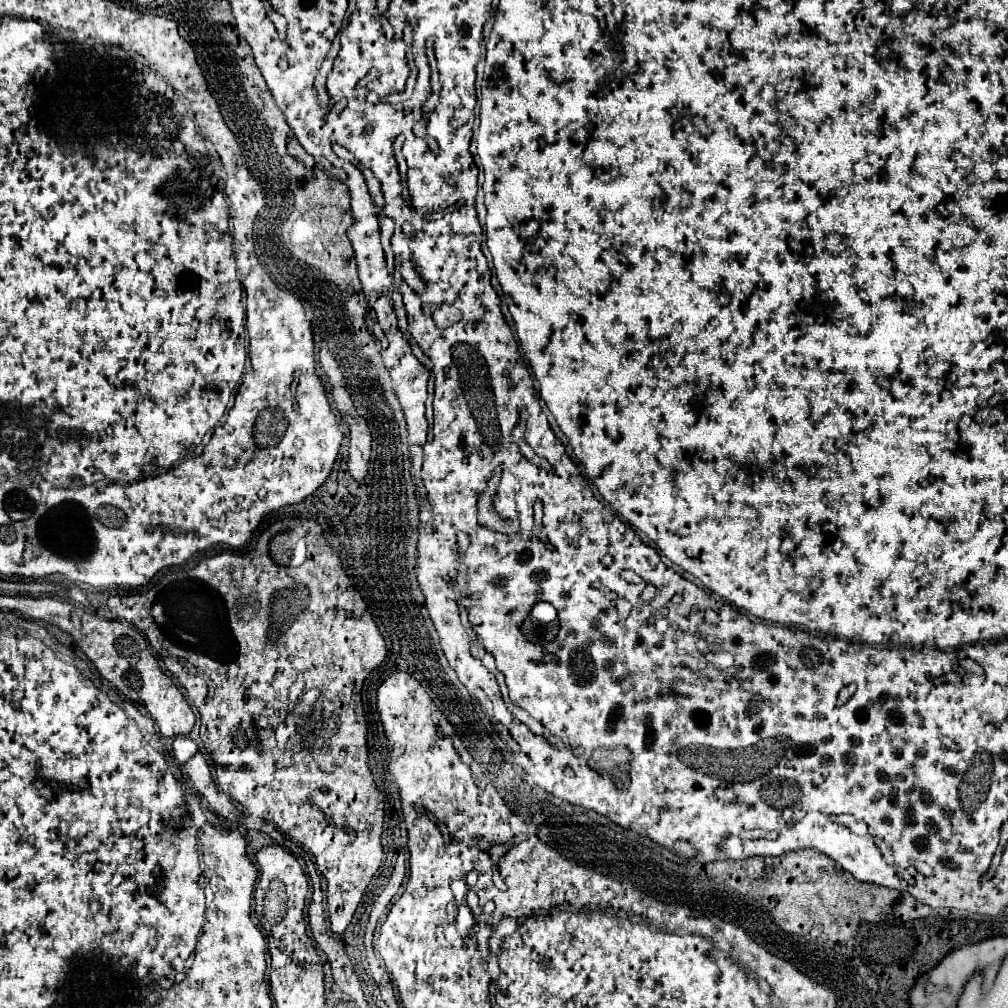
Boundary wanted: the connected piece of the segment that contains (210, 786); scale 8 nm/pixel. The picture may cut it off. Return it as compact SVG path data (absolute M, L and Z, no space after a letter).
M196 753L188 763L186 763L186 773L188 779L192 781L192 785L200 791L200 795L210 803L210 805L218 805L218 791L216 785L212 781L212 775L208 771L208 765L204 761L204 757L200 753Z

